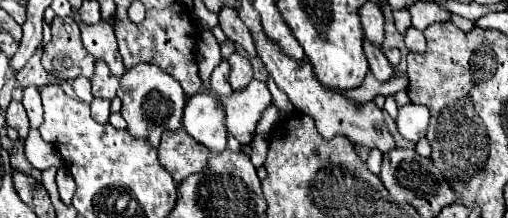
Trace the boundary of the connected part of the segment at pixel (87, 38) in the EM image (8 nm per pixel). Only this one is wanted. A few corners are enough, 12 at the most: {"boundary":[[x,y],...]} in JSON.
{"boundary":[[104,20],[81,26],[83,46],[113,76],[123,68],[113,26]]}

